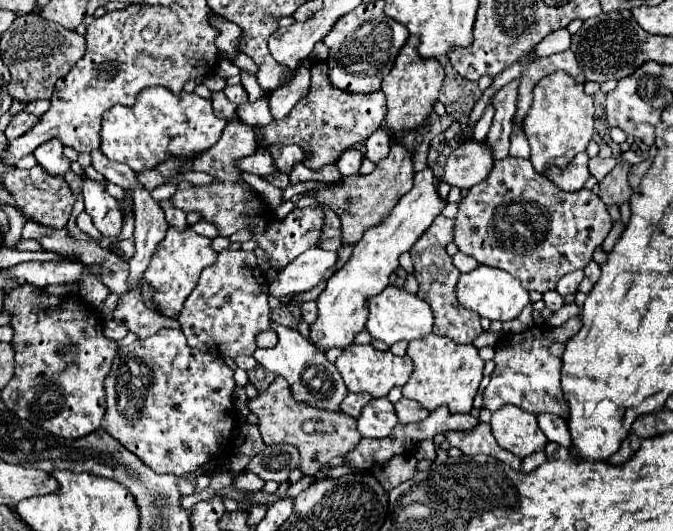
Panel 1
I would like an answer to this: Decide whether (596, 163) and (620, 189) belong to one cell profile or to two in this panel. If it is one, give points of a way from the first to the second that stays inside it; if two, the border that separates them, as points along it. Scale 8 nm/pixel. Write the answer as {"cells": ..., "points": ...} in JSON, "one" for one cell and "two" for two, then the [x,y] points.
{"cells":"two","points":[[599,183],[608,174],[612,173],[612,170],[617,166],[618,160]]}

